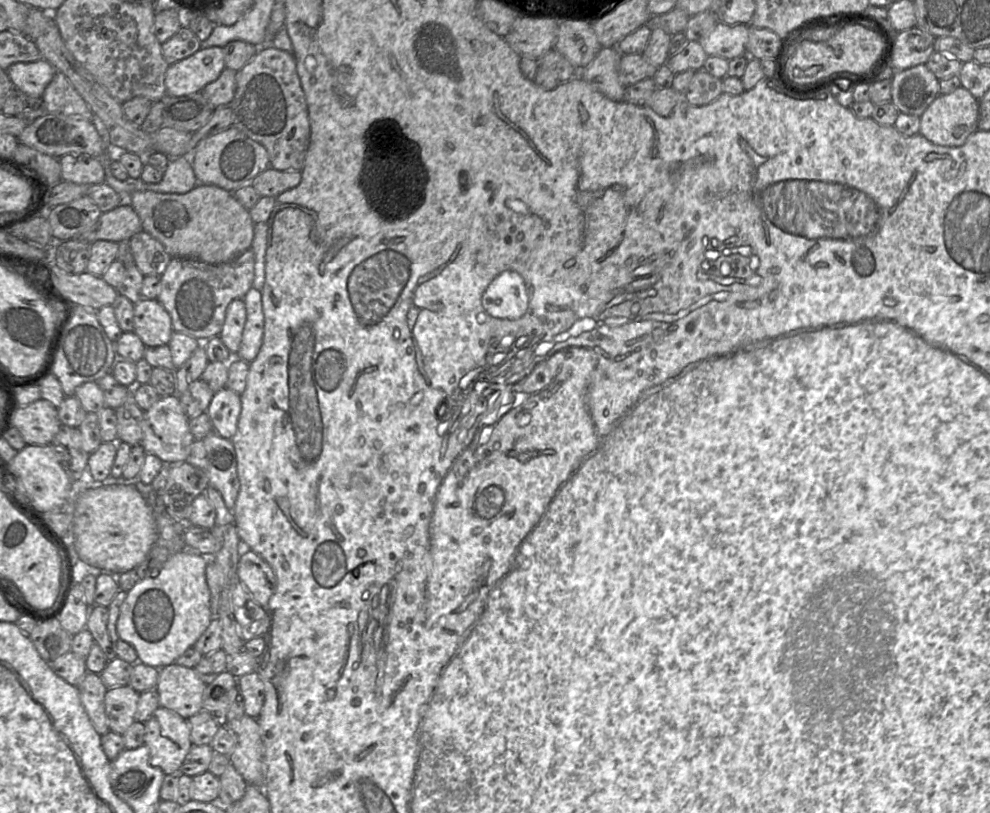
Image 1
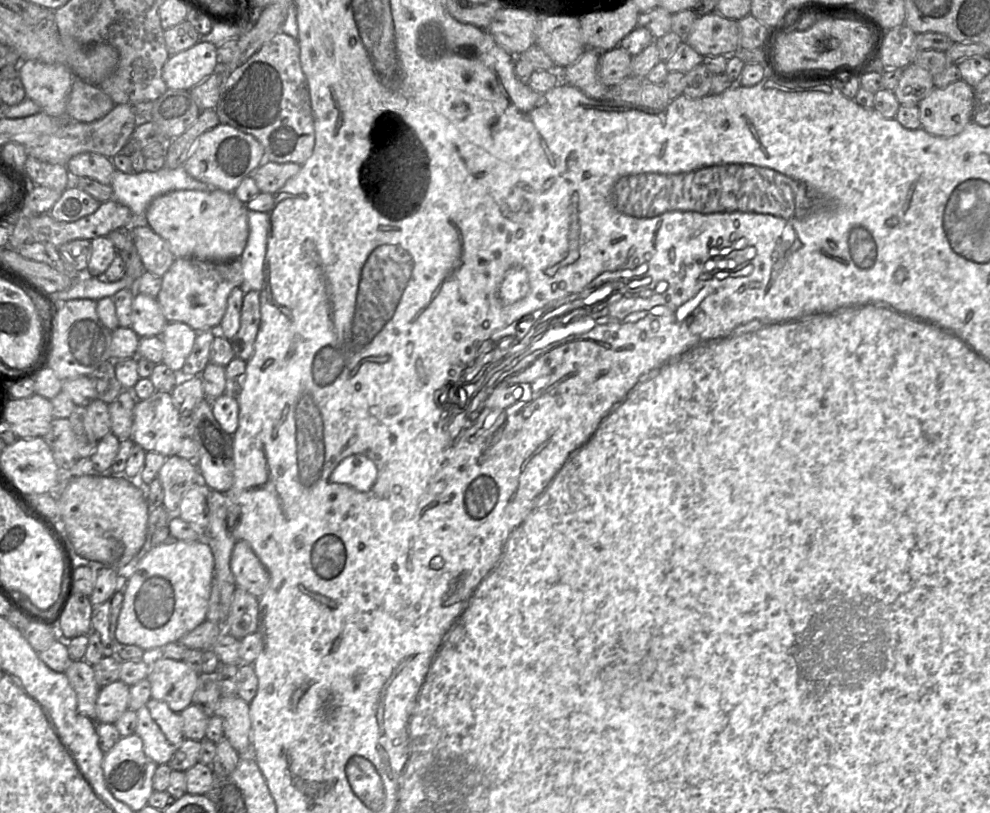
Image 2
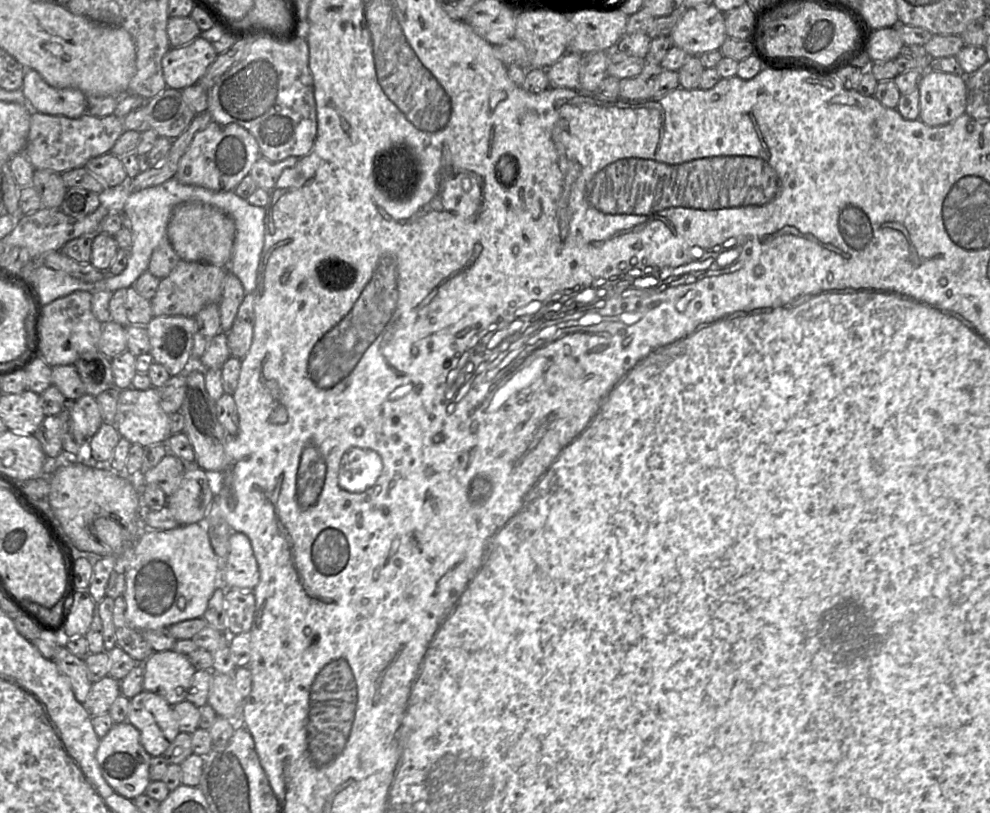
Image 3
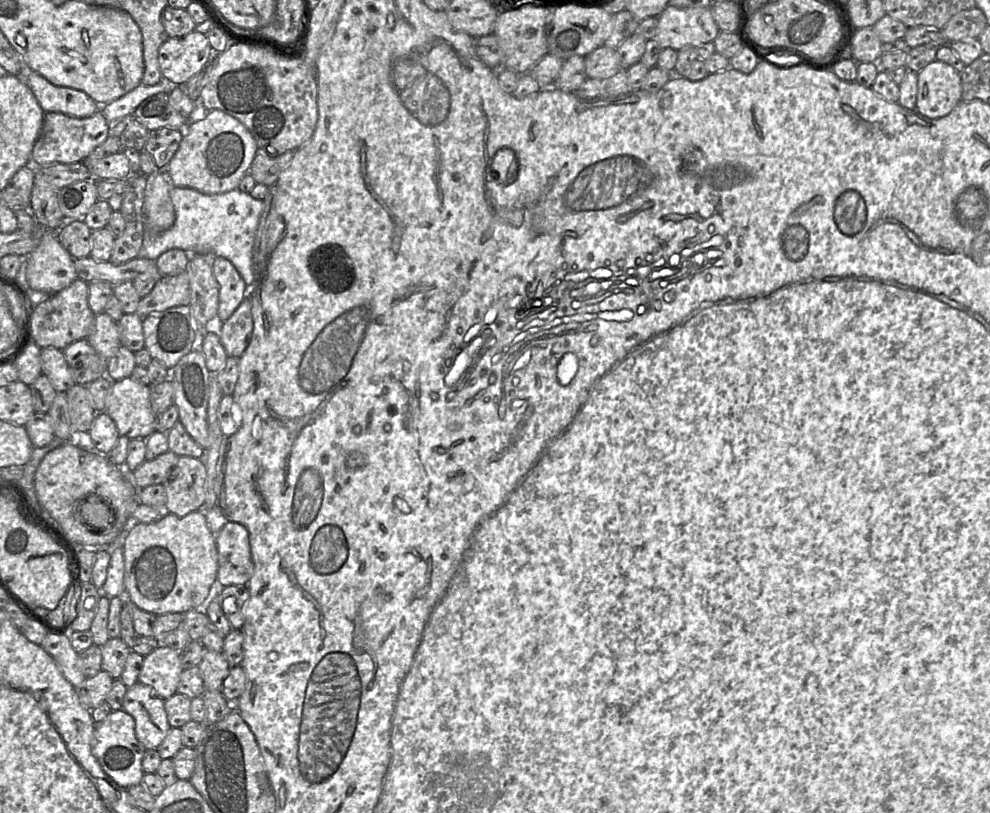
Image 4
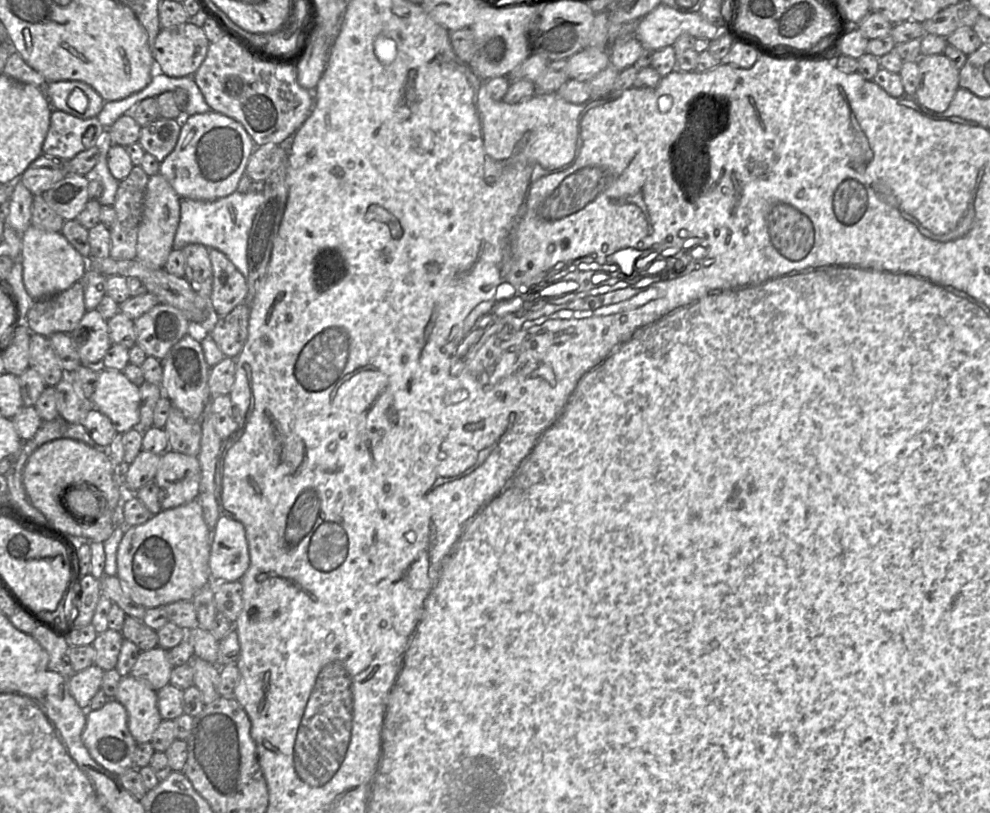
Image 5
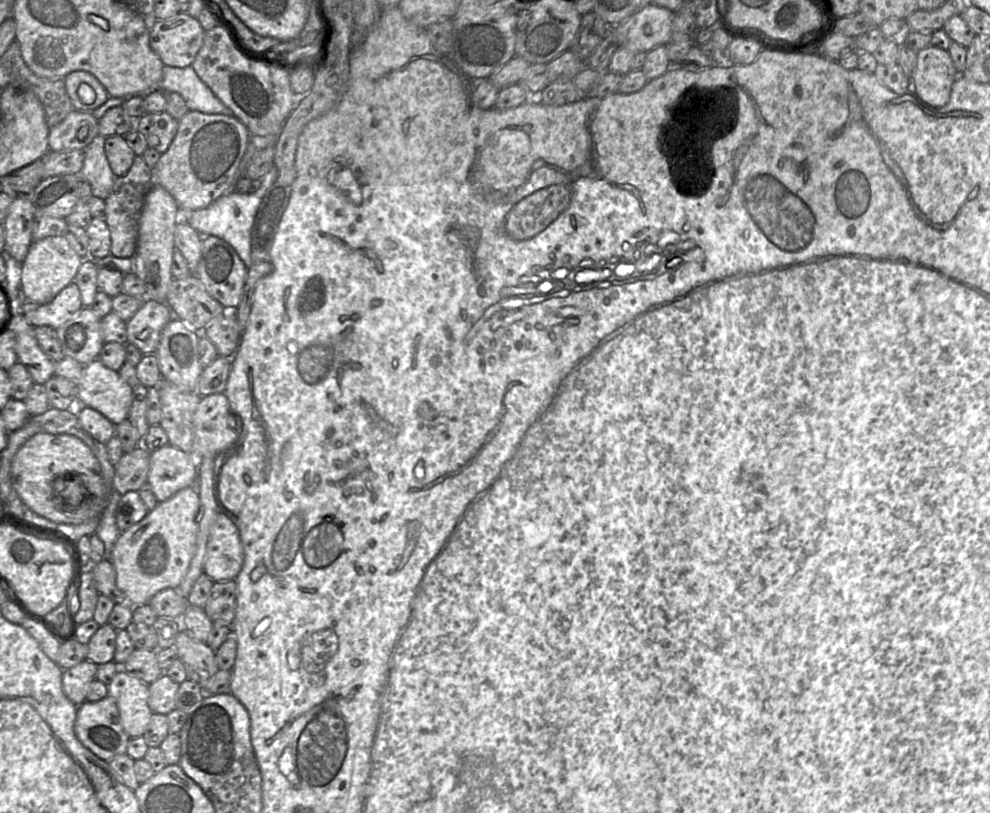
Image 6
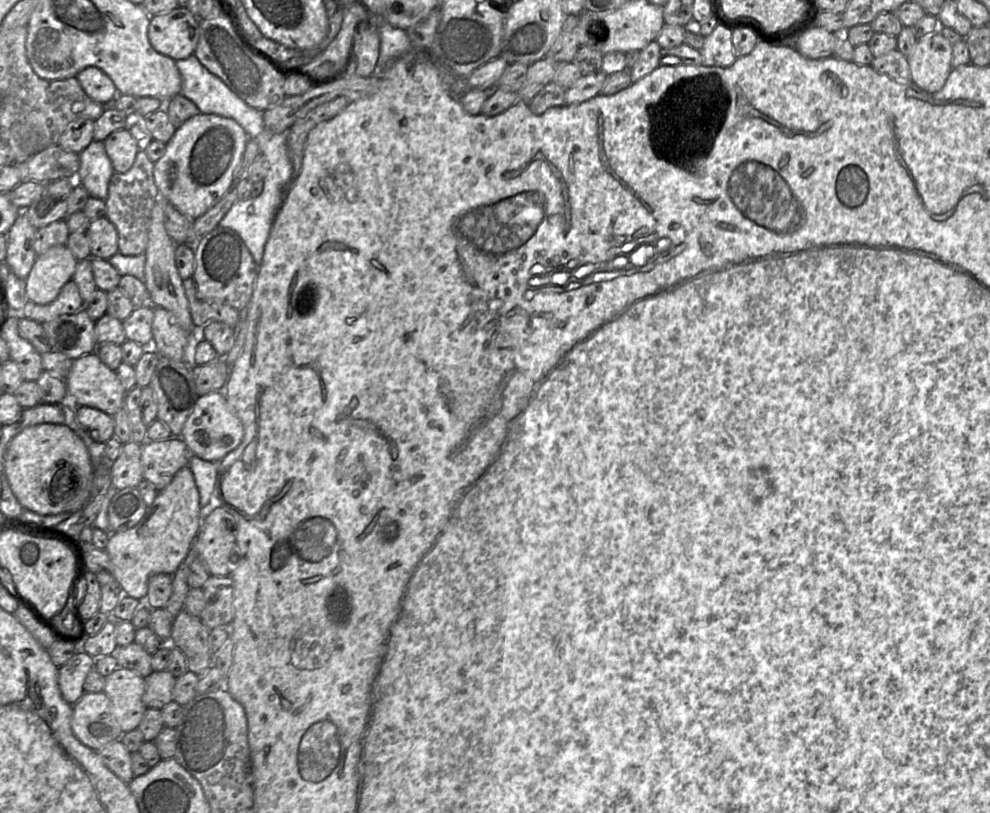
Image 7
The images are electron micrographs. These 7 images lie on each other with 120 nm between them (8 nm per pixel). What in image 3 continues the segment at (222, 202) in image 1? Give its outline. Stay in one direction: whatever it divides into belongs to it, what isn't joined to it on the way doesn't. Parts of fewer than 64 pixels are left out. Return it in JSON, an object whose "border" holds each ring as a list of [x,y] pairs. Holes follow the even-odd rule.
{"border":[[[186,202],[177,205],[167,226],[167,239],[180,259],[227,267],[232,257],[235,223],[220,209],[202,203]]]}

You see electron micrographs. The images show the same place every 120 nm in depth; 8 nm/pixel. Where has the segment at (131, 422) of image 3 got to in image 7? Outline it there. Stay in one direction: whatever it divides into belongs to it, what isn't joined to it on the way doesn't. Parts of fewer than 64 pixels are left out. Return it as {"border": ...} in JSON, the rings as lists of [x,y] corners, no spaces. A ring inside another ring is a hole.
{"border":[[[96,352],[73,360],[65,383],[68,400],[74,406],[97,408],[111,416],[124,408],[127,390],[117,373]]]}

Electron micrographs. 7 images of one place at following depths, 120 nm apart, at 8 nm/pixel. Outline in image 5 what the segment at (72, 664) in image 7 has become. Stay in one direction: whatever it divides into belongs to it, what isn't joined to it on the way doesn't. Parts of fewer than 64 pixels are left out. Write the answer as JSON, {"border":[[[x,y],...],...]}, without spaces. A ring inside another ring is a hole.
{"border":[[[93,664],[67,677],[69,691],[82,709],[88,710],[91,699],[101,689],[103,673],[104,670]]]}

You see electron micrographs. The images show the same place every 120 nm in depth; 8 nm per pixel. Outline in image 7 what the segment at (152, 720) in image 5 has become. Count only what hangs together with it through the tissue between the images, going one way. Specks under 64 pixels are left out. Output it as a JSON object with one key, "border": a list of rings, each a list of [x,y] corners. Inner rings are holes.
{"border":[[[117,667],[111,674],[105,677],[103,692],[111,701],[111,711],[121,732],[126,733],[138,728],[146,710],[146,706],[142,700],[144,690],[144,677],[131,669]]]}

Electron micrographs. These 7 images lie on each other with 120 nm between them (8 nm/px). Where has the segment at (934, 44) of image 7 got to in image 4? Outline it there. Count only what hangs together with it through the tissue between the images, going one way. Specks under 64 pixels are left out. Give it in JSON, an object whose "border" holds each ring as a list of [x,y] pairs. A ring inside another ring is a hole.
{"border":[[[934,60],[917,73],[916,110],[929,119],[948,115],[962,100],[961,73]]]}

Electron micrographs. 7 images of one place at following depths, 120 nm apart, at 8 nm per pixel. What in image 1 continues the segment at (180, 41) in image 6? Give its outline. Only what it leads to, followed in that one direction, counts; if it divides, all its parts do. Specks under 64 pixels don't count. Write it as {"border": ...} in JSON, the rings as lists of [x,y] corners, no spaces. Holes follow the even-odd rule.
{"border":[[[223,47],[201,48],[168,67],[166,94],[181,97],[201,92],[207,84],[218,79],[225,68]]]}

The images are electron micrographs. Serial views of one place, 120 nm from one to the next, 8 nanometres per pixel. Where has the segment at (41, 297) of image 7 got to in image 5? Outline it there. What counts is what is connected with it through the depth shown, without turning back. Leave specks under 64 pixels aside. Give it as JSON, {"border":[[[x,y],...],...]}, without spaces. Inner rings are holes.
{"border":[[[30,225],[22,233],[20,261],[23,284],[34,300],[48,298],[70,288],[78,282],[87,270],[85,259],[62,235]]]}

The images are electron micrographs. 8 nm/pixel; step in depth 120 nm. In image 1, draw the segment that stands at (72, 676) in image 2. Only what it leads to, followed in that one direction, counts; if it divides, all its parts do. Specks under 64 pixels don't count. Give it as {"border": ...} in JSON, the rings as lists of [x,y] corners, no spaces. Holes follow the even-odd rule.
{"border":[[[87,672],[77,685],[82,705],[96,731],[104,735],[110,731],[104,698],[107,687],[99,674]]]}

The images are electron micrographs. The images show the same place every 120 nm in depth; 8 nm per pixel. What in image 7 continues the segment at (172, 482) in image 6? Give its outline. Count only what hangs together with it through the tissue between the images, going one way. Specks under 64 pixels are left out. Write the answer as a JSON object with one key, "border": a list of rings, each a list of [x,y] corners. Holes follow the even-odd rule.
{"border":[[[181,437],[147,440],[141,450],[143,479],[162,490],[182,467],[189,465],[189,459],[190,451]]]}

